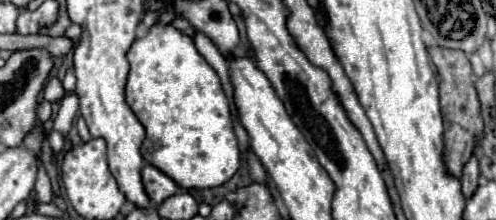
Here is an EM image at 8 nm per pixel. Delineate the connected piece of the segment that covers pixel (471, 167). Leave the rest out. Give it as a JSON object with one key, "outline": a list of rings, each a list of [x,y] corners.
{"outline":[[[473,155],[469,159],[469,163],[463,167],[463,177],[461,177],[461,185],[463,185],[463,195],[471,197],[475,193],[475,189],[479,187],[479,161]]]}

